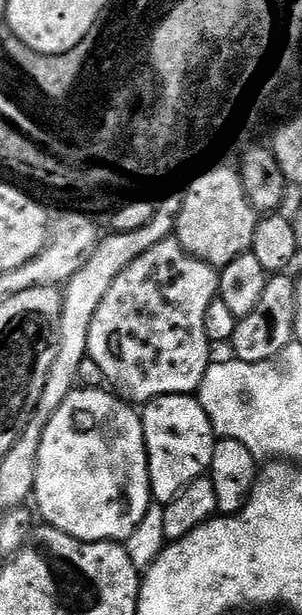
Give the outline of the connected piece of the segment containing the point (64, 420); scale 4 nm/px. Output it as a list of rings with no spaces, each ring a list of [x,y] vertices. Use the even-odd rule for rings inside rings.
[[[77,388],[73,390],[70,396],[66,396],[66,400],[60,405],[58,412],[54,412],[50,424],[44,429],[42,444],[38,448],[34,502],[36,498],[37,507],[35,506],[35,509],[38,511],[38,514],[38,509],[40,509],[40,514],[44,517],[41,519],[47,525],[58,528],[78,540],[82,540],[83,542],[123,543],[134,532],[134,528],[138,528],[142,516],[146,516],[148,507],[153,501],[150,476],[148,475],[148,453],[146,452],[146,444],[144,443],[144,424],[141,415],[137,411],[135,414],[132,411],[135,409],[125,399],[117,396],[115,393],[109,392],[107,389],[104,390],[83,390],[83,388]]]

